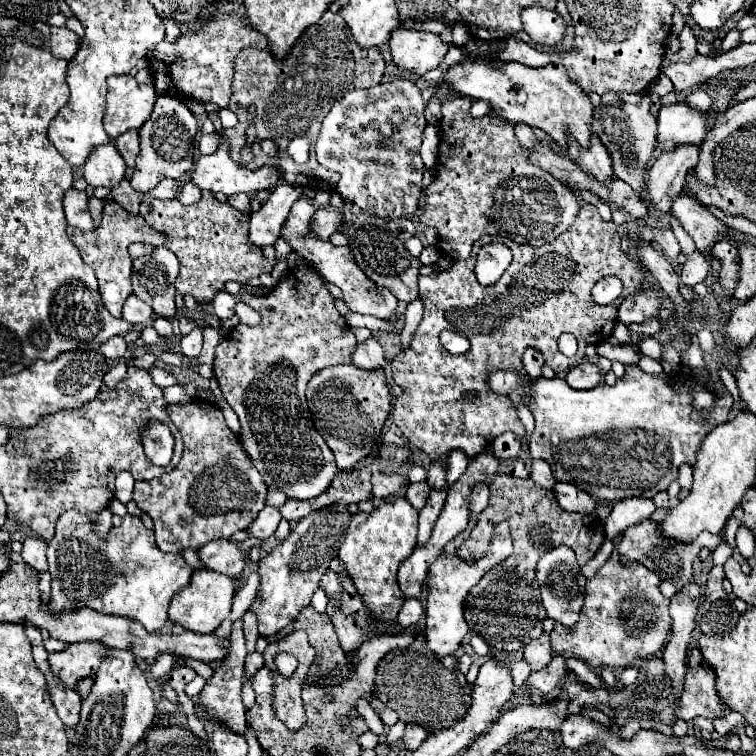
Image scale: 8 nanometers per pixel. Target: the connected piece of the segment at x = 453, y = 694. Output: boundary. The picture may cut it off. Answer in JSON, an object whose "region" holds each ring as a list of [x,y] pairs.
{"region":[[[418,635],[408,649],[392,651],[380,661],[376,671],[376,691],[378,699],[400,715],[400,721],[420,723],[428,733],[436,733],[464,717],[472,687],[466,685],[464,675],[456,669],[454,655],[438,659],[424,647],[424,637]]]}

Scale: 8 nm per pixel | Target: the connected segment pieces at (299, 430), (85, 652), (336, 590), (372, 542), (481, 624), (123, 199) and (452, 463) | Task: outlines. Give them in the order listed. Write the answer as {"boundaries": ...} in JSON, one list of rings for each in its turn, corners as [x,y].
{"boundaries":[[[[304,263],[302,267],[290,269],[290,273],[288,273],[268,295],[262,297],[262,295],[244,293],[240,299],[242,299],[246,305],[254,307],[254,309],[262,315],[262,321],[260,321],[256,327],[242,325],[242,323],[236,325],[232,331],[228,331],[228,333],[224,335],[224,339],[222,339],[222,341],[218,343],[218,347],[216,347],[214,377],[216,377],[218,385],[220,385],[220,389],[222,389],[224,399],[226,399],[228,405],[236,411],[236,415],[238,415],[238,419],[240,419],[240,433],[238,433],[240,447],[246,451],[246,455],[250,457],[252,465],[260,471],[260,475],[262,475],[266,487],[268,487],[268,489],[278,489],[278,491],[282,491],[282,493],[284,493],[286,497],[290,497],[290,499],[312,499],[312,497],[318,497],[320,493],[324,493],[324,491],[330,487],[332,477],[334,477],[336,471],[338,471],[330,447],[326,445],[326,441],[322,439],[322,435],[314,429],[314,421],[312,421],[312,415],[310,415],[310,411],[308,411],[308,407],[306,407],[306,397],[304,397],[306,385],[308,385],[308,381],[312,379],[312,375],[316,375],[320,369],[326,369],[326,367],[334,367],[334,365],[340,365],[340,363],[352,363],[352,353],[354,353],[354,349],[356,349],[356,337],[354,337],[354,333],[350,331],[350,327],[346,325],[344,317],[336,311],[336,307],[334,307],[334,297],[330,295],[330,291],[326,289],[324,283],[326,283],[326,281],[324,281],[324,277],[320,275],[320,271],[316,271],[310,263]]],[[[74,643],[60,653],[50,653],[48,663],[50,671],[60,679],[68,689],[76,689],[80,679],[86,679],[96,673],[104,659],[102,643]]],[[[326,571],[326,573],[322,575],[320,587],[326,591],[326,595],[328,595],[328,597],[340,595],[340,575],[336,575],[334,571]]],[[[404,499],[380,503],[372,513],[360,511],[350,521],[346,539],[338,549],[338,559],[346,565],[346,571],[352,577],[358,595],[378,621],[396,625],[398,611],[402,609],[404,603],[404,595],[396,581],[396,573],[400,561],[404,561],[416,547],[416,533],[418,533],[416,509]]],[[[498,475],[490,483],[490,503],[502,507],[512,531],[513,552],[508,561],[486,571],[482,579],[470,589],[464,603],[464,619],[472,633],[480,635],[494,651],[516,651],[542,635],[542,621],[546,619],[540,603],[538,583],[534,579],[538,559],[552,547],[566,545],[576,553],[580,565],[588,563],[604,543],[604,527],[596,515],[568,513],[560,509],[550,489],[536,485],[530,477],[516,479]]],[[[124,179],[124,183],[120,183],[120,187],[114,187],[114,189],[112,189],[112,197],[114,197],[114,201],[116,201],[122,209],[126,209],[130,215],[138,215],[140,201],[142,201],[142,199],[150,199],[148,193],[140,193],[140,195],[138,195],[138,193],[132,189],[130,181],[126,181],[126,179]]],[[[452,451],[452,455],[448,457],[448,471],[446,471],[448,487],[452,487],[458,481],[458,477],[466,471],[466,465],[468,465],[466,455],[460,455],[460,451]]]]}

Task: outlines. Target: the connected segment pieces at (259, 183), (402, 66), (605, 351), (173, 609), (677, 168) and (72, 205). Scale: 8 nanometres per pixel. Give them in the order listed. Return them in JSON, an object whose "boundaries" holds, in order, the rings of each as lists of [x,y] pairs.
{"boundaries":[[[[226,141],[220,143],[216,153],[202,155],[198,159],[196,167],[194,167],[194,173],[192,173],[192,183],[196,183],[200,189],[210,191],[210,193],[222,191],[224,195],[236,195],[236,193],[250,195],[250,193],[256,193],[256,191],[262,191],[262,189],[272,189],[272,187],[276,187],[278,181],[280,181],[280,167],[276,167],[276,165],[262,165],[256,171],[250,171],[248,167],[236,163],[230,157],[230,145]]],[[[402,27],[392,31],[388,45],[390,45],[394,65],[400,71],[418,77],[436,69],[450,47],[442,43],[440,35],[402,29]]],[[[598,347],[598,355],[620,363],[638,363],[638,349],[632,347]]],[[[198,569],[194,571],[190,583],[172,597],[168,619],[194,633],[212,633],[230,615],[232,597],[234,597],[234,579],[218,575],[208,569]]],[[[678,145],[672,151],[664,151],[650,167],[646,185],[648,201],[654,209],[670,211],[676,195],[682,193],[682,185],[690,167],[698,163],[698,147]]],[[[68,189],[64,193],[64,211],[66,211],[66,219],[68,225],[78,227],[82,231],[92,231],[94,223],[88,211],[88,195],[84,191],[76,191],[76,189]]]]}

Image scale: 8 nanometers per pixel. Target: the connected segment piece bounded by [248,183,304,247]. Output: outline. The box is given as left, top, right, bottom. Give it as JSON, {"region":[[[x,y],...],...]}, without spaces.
{"region":[[[288,183],[278,185],[268,197],[268,201],[260,207],[260,211],[256,211],[250,217],[250,229],[248,229],[250,243],[258,247],[274,245],[294,201],[302,197],[302,191],[304,189],[296,185],[288,185]]]}

